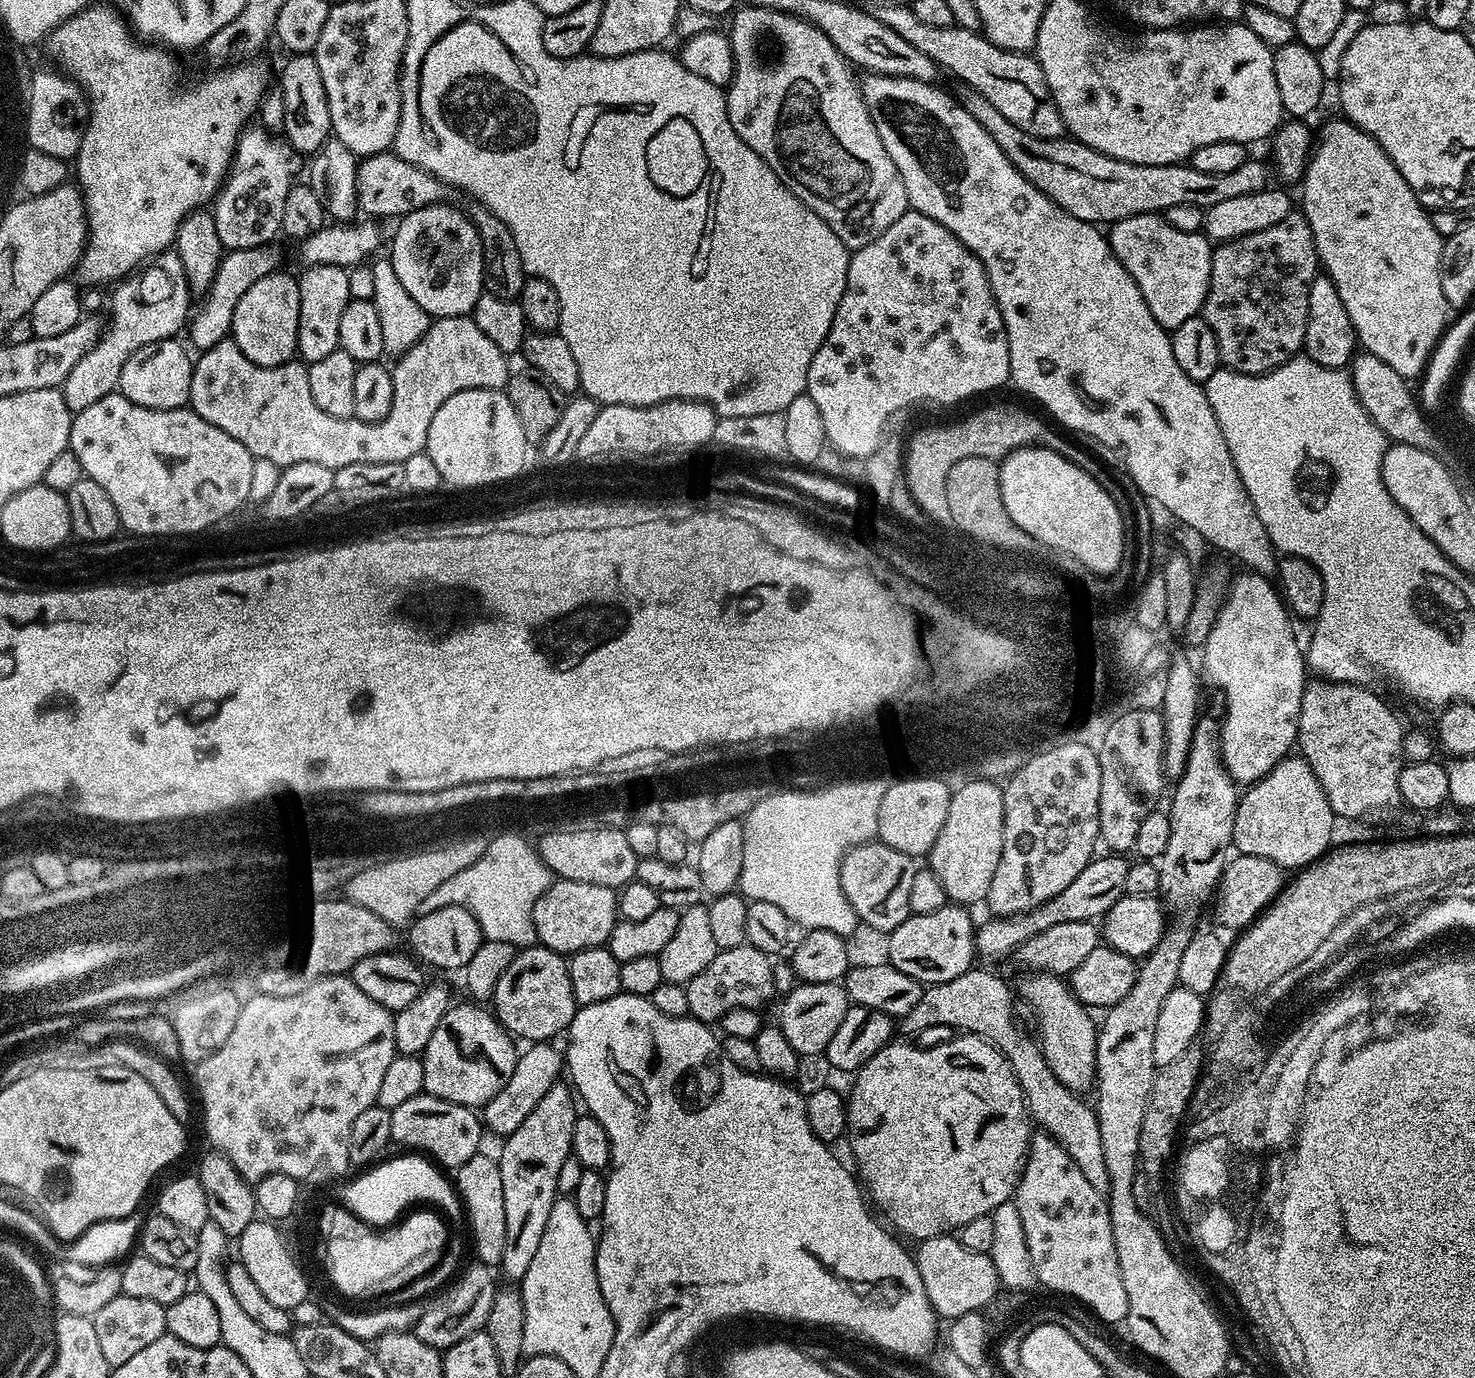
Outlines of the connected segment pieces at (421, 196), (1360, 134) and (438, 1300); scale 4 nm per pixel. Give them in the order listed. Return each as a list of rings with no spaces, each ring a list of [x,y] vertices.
[[[389,150],[379,152],[373,156],[365,156],[359,161],[356,182],[357,198],[359,200],[359,211],[366,214],[368,218],[376,218],[372,216],[393,216],[399,218],[405,216],[408,212],[413,212],[419,208],[425,208],[431,204],[442,204],[449,199],[449,185],[444,184],[434,174],[430,174],[424,168],[420,168],[417,164],[406,162],[401,156],[396,155],[395,151]]]
[[[1343,118],[1330,121],[1318,132],[1303,184],[1302,214],[1314,234],[1319,267],[1334,282],[1338,298],[1350,314],[1359,347],[1367,355],[1382,358],[1400,376],[1419,377],[1450,320],[1440,273],[1445,237],[1432,225],[1429,209],[1420,203],[1406,178],[1398,174],[1376,139]]]
[[[472,1262],[472,1265],[445,1290],[427,1305],[421,1307],[420,1317],[414,1325],[414,1331],[426,1346],[441,1350],[454,1346],[454,1342],[462,1342],[462,1338],[470,1338],[470,1334],[481,1331],[490,1318],[490,1306],[494,1306],[494,1298],[498,1281],[492,1277],[493,1269],[489,1265]]]

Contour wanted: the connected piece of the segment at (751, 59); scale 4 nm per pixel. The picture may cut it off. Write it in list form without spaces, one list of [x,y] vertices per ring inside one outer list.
[[[744,6],[731,17],[731,20],[730,41],[734,54],[734,74],[732,81],[726,85],[726,95],[730,126],[734,126],[734,134],[738,134],[738,138],[742,138],[742,142],[746,142],[746,146],[750,146],[750,150],[754,150],[754,154],[762,157],[766,166],[770,166],[770,170],[774,170],[774,174],[778,174],[780,181],[804,205],[810,210],[814,210],[814,214],[818,214],[818,218],[822,218],[822,222],[826,222],[826,226],[830,226],[830,230],[834,230],[834,234],[838,234],[840,241],[849,250],[855,250],[874,242],[874,238],[878,238],[878,234],[882,234],[882,230],[894,226],[894,222],[898,222],[898,218],[902,218],[902,214],[909,211],[908,199],[906,198],[906,186],[902,186],[902,174],[898,174],[898,166],[894,166],[890,154],[886,154],[886,146],[882,146],[882,138],[878,138],[878,129],[874,127],[872,112],[866,106],[864,95],[860,93],[858,80],[852,77],[853,69],[848,61],[836,49],[834,42],[830,42],[830,38],[822,30],[818,30],[818,26],[797,16],[769,8]]]

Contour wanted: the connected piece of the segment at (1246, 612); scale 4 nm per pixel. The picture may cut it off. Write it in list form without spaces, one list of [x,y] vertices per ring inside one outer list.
[[[1251,570],[1241,573],[1228,592],[1228,601],[1219,605],[1216,621],[1212,623],[1202,652],[1205,674],[1224,691],[1224,721],[1221,719],[1218,724],[1220,760],[1233,780],[1251,786],[1271,768],[1278,766],[1278,762],[1285,759],[1296,744],[1298,714],[1302,710],[1306,683],[1306,656],[1302,644],[1296,641],[1293,617],[1277,585],[1269,577]]]

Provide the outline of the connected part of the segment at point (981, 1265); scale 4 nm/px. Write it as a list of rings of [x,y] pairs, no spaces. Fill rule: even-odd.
[[[955,1235],[935,1236],[929,1240],[919,1241],[915,1249],[918,1274],[922,1274],[922,1286],[926,1286],[926,1298],[930,1298],[930,1306],[937,1317],[951,1322],[962,1314],[970,1314],[984,1309],[1002,1285],[998,1278],[998,1270],[994,1270],[994,1262],[987,1252],[966,1250]]]

